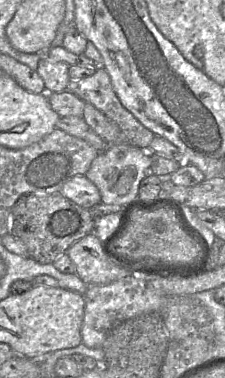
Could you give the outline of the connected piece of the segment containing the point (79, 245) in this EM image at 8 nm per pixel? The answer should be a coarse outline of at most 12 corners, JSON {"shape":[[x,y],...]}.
{"shape":[[92,233],[66,253],[86,285],[131,275]]}

